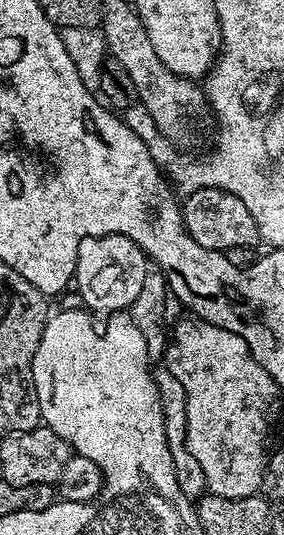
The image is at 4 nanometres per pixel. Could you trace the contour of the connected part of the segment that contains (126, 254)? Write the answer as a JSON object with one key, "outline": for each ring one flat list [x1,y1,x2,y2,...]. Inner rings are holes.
{"outline":[[112,233,83,239,79,243,75,274,75,289,77,285,77,293,82,301,80,304,97,315,112,315,128,310,139,296,150,264,144,251,127,235]]}

